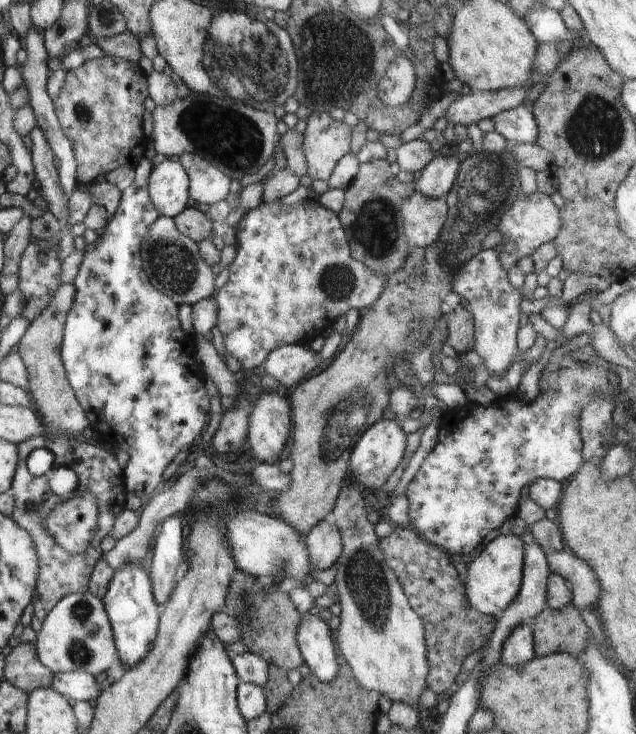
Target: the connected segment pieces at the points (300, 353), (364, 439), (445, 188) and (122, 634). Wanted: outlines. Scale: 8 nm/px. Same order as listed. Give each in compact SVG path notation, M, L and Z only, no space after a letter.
M305 344L285 345L272 350L267 357L267 360L262 366L265 374L270 376L273 381L279 382L280 387L292 387L293 385L304 380L310 372L321 364L319 354L305 347Z
M380 418L362 434L358 444L354 446L349 459L349 471L354 475L354 480L366 490L380 490L404 459L406 447L407 435L403 432L400 422Z
M437 157L422 170L420 178L414 181L414 191L432 199L444 199L452 191L460 162L455 157Z
M124 563L114 570L106 593L100 600L112 626L122 664L126 668L141 662L152 649L161 611L161 607L154 601L148 572L138 565Z

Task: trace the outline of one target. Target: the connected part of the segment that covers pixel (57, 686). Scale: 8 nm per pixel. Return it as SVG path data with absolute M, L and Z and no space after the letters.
M85 671L57 672L54 673L50 686L55 692L60 692L62 697L70 700L89 701L97 700L102 692L94 676Z

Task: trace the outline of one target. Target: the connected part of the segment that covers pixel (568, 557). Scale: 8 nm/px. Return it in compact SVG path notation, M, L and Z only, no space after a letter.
M566 548L561 551L548 551L545 556L549 571L566 578L572 584L574 606L592 611L590 604L598 600L600 588L598 588L598 582L594 580L594 574L586 566L586 562L566 552Z

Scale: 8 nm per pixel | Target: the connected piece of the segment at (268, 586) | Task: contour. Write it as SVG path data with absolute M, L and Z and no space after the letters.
M236 570L222 611L238 618L243 635L242 642L253 654L264 658L270 665L274 664L288 672L298 670L304 663L297 644L298 628L303 622L302 616L294 607L289 595L282 592L278 584Z

